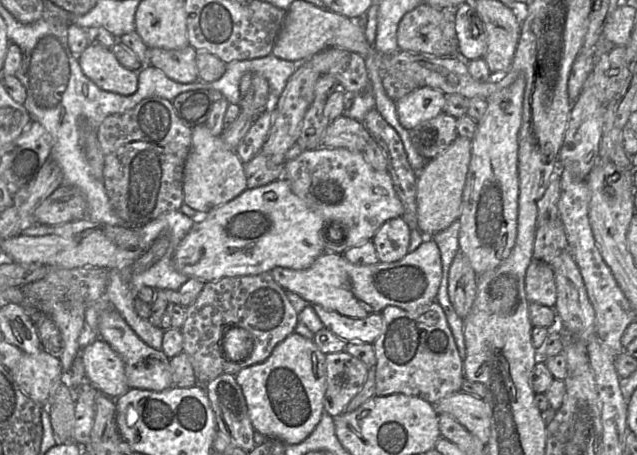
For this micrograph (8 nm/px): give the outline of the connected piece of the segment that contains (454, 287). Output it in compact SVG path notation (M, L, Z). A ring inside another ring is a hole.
M460 250L449 269L448 294L456 313L465 319L477 293L477 274L469 259Z

